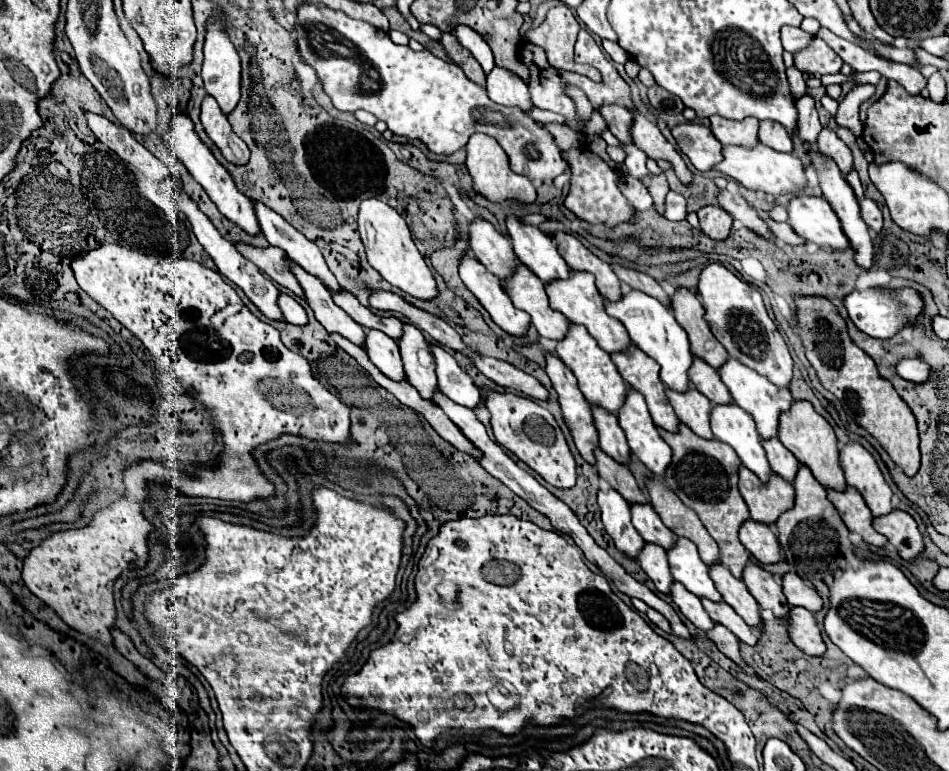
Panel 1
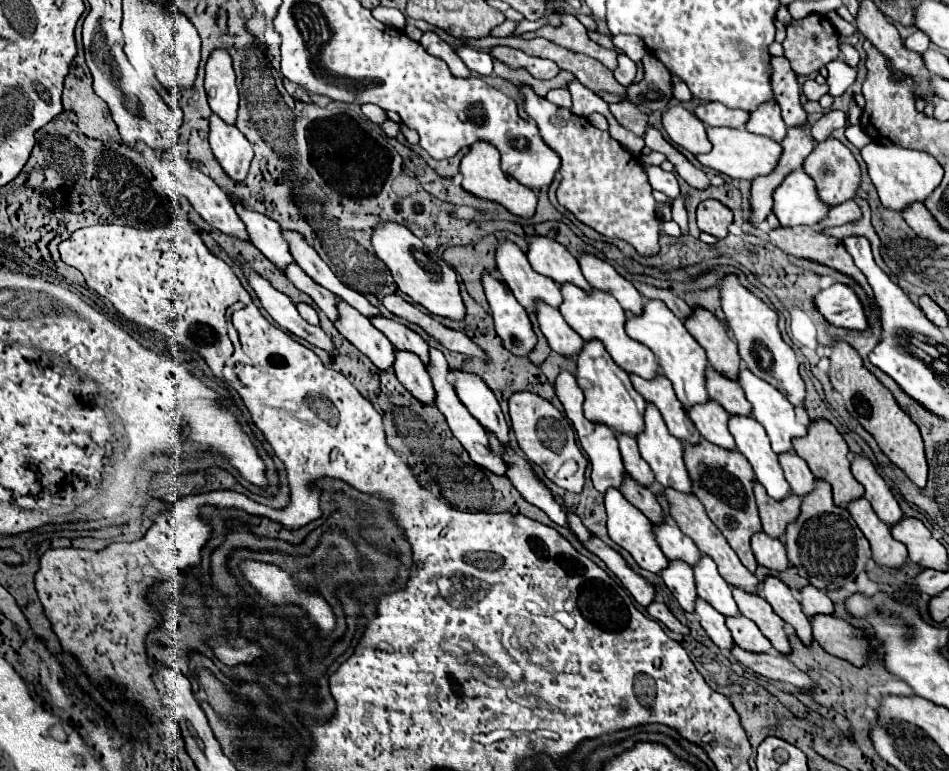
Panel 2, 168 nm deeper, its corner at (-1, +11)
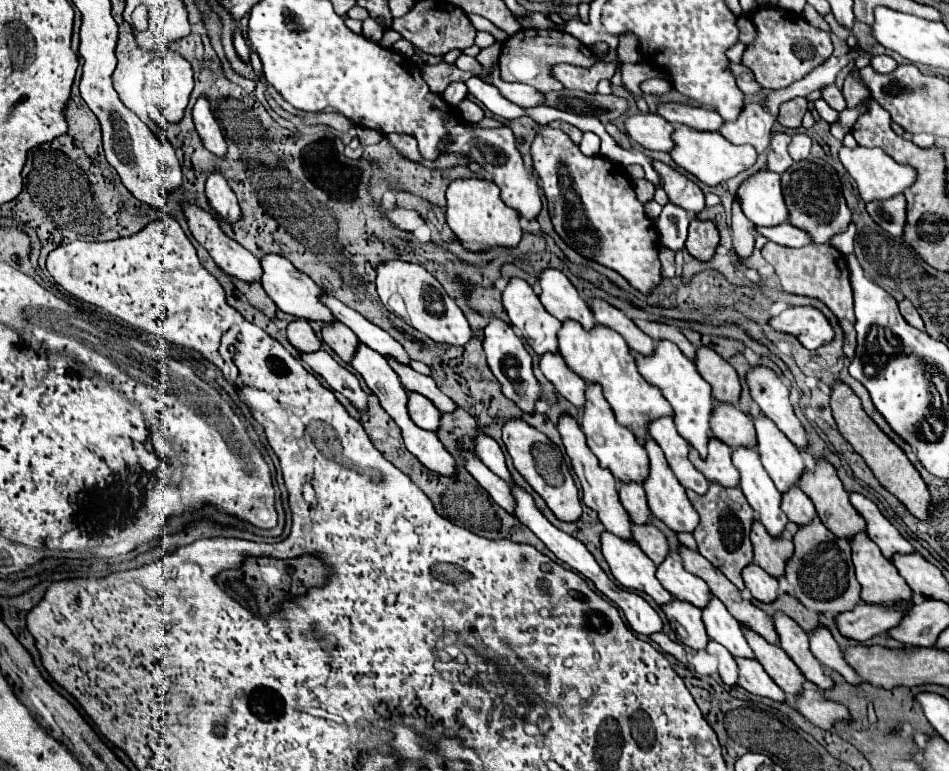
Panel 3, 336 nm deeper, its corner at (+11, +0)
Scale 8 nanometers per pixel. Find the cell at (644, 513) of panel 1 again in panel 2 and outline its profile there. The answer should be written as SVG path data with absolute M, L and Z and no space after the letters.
M662 522L658 528L654 528L656 534L656 542L660 544L664 556L672 562L672 560L682 560L688 566L694 566L700 560L700 550L692 544L692 540L688 540L688 536L684 536L680 532L680 528L672 522Z

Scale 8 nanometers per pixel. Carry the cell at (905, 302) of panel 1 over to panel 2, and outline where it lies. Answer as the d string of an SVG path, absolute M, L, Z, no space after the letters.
M832 284L830 288L814 296L816 310L826 318L828 324L848 330L866 330L864 308L852 288L844 284Z

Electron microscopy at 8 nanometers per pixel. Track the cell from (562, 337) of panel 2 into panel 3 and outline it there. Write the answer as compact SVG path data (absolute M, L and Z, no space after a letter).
M546 353L540 357L540 371L554 385L554 389L564 395L572 405L584 405L584 389L586 383L576 375L564 361L560 353Z

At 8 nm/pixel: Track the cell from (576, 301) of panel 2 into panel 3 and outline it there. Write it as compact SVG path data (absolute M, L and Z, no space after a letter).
M566 319L558 331L558 351L562 353L568 367L572 367L572 371L576 371L584 381L596 381L602 385L604 397L612 405L618 423L630 427L640 441L648 437L646 425L650 419L672 415L672 407L668 407L668 401L662 397L660 389L638 373L630 347L614 329L598 323L586 331L580 323Z

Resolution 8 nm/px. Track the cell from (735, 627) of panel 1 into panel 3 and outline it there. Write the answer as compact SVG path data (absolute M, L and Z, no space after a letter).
M734 659L738 663L738 685L744 687L746 691L762 697L770 697L774 701L786 703L788 697L786 693L770 679L770 675L762 669L762 665L756 659Z

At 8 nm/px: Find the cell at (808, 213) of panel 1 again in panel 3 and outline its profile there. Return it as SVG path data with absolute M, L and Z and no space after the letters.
M754 173L740 185L736 197L742 203L744 215L758 227L776 227L790 219L778 173Z

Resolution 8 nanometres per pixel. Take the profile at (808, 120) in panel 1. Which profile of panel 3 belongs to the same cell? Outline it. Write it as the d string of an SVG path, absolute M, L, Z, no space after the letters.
M734 199L732 203L732 247L740 257L748 257L754 249L754 237L756 237L756 225L744 217L740 201Z

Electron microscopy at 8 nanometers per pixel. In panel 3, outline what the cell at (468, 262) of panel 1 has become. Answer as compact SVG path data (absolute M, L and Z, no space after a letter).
M490 317L488 325L484 327L484 351L486 351L488 365L490 365L492 373L502 383L504 395L508 399L512 399L514 403L518 403L518 407L522 411L534 413L534 403L540 397L542 389L540 389L540 385L532 373L532 357L528 355L524 343L520 341L520 337L516 337L512 327L498 317Z

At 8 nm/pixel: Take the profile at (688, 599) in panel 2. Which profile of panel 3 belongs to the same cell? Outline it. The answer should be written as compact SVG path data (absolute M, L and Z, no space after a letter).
M672 599L670 603L660 605L670 627L674 629L678 641L690 649L704 649L708 643L708 635L704 623L700 621L700 609L688 601Z

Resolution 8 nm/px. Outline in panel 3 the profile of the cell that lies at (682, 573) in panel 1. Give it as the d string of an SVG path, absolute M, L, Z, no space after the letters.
M710 595L708 605L702 607L702 623L706 625L708 637L724 645L734 657L754 657L742 635L740 623L728 613L718 597Z

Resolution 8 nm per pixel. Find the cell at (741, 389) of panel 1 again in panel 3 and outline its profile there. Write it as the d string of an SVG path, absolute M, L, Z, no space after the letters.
M760 413L752 417L752 421L758 435L756 449L762 457L762 465L766 473L772 477L778 491L786 491L790 485L798 483L800 473L804 471L800 451L766 415Z

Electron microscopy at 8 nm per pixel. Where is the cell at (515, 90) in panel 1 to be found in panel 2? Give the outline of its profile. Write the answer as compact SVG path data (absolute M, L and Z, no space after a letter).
M528 86L520 88L524 94L524 110L536 122L542 140L560 156L562 182L558 186L558 202L570 210L582 224L594 228L606 238L620 238L636 248L640 256L654 256L660 252L660 216L656 214L656 200L652 198L650 182L638 162L624 146L610 138L608 132L596 130L586 118L572 114L568 108L550 104L536 96Z

